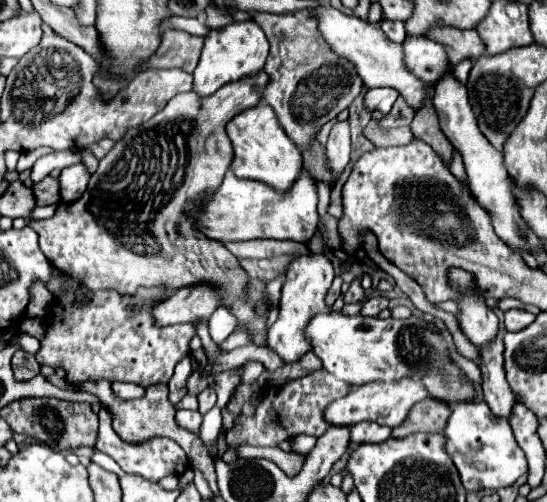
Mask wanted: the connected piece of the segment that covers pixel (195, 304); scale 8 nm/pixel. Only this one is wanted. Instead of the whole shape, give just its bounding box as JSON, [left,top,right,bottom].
[154,284,220,326]

